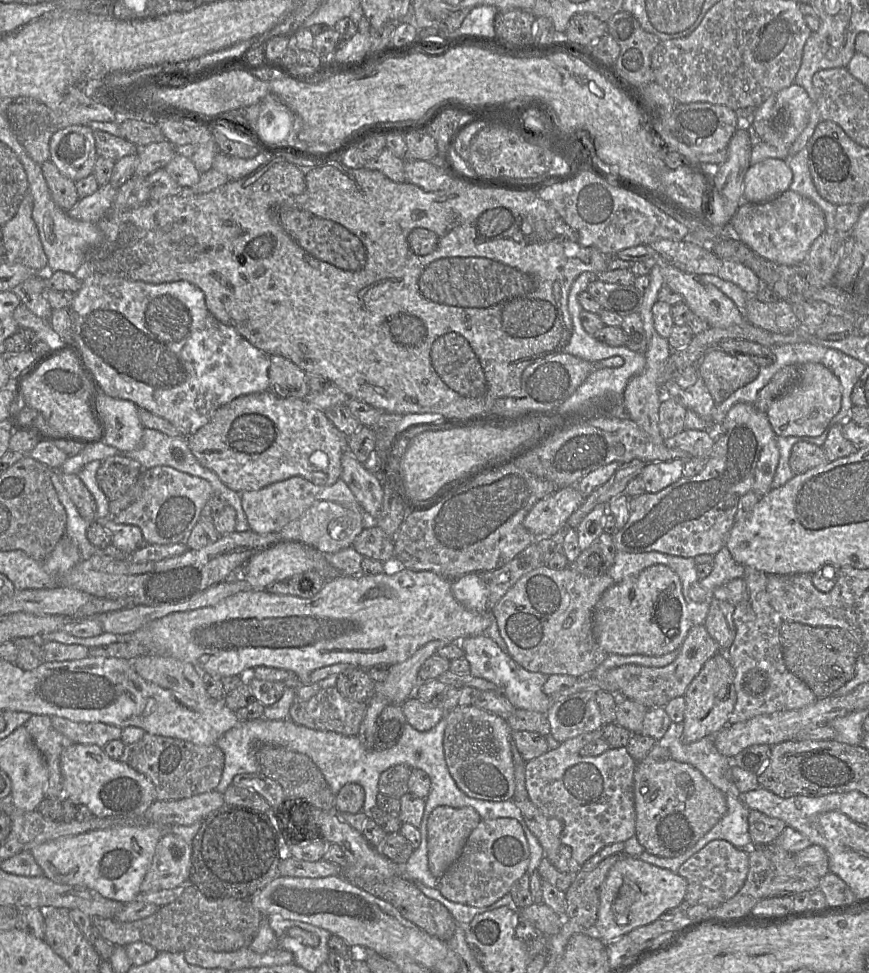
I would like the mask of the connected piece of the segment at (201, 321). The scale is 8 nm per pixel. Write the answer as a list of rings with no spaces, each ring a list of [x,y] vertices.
[[[86,272],[80,276],[82,276],[82,285],[79,291],[75,293],[69,309],[73,332],[72,342],[79,347],[87,366],[93,372],[102,392],[106,395],[133,402],[139,409],[145,409],[169,421],[180,431],[183,437],[188,437],[204,426],[221,406],[239,396],[268,390],[269,357],[271,355],[267,355],[254,347],[234,328],[217,320],[207,309],[204,293],[198,287],[187,281],[150,284],[96,272]]]

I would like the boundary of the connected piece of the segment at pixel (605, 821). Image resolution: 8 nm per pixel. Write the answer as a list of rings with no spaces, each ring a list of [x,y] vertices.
[[[600,730],[581,734],[525,764],[529,799],[546,817],[560,821],[561,844],[571,848],[580,866],[606,846],[624,843],[636,833],[634,771],[637,762],[626,747],[609,748],[596,757],[580,755],[586,744],[599,738],[602,738]]]

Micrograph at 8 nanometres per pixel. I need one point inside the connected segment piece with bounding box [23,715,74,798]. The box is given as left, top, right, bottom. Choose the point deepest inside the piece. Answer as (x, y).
(50, 743)

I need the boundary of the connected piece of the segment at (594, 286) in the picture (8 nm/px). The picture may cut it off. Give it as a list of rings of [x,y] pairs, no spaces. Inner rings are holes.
[[[596,280],[588,284],[586,291],[599,302],[602,309],[615,312],[622,317],[640,311],[643,297],[634,285]]]

